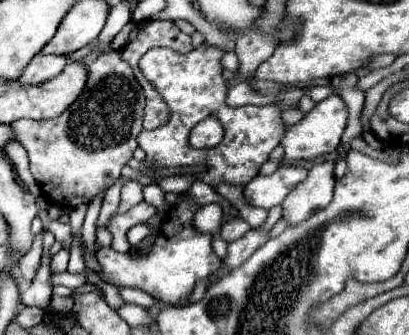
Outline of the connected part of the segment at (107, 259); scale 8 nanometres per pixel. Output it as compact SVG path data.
M186 193L180 195L176 205L170 207L168 215L162 221L160 235L156 237L154 247L148 255L136 257L126 267L126 253L118 253L112 247L102 247L96 251L96 259L100 263L100 279L108 285L120 285L120 287L136 287L144 289L144 293L152 295L154 299L162 301L164 305L182 305L188 303L188 297L192 295L198 281L206 279L208 275L216 273L220 267L220 257L212 251L212 237L200 235L192 227L192 217L196 213L196 205L188 203Z

